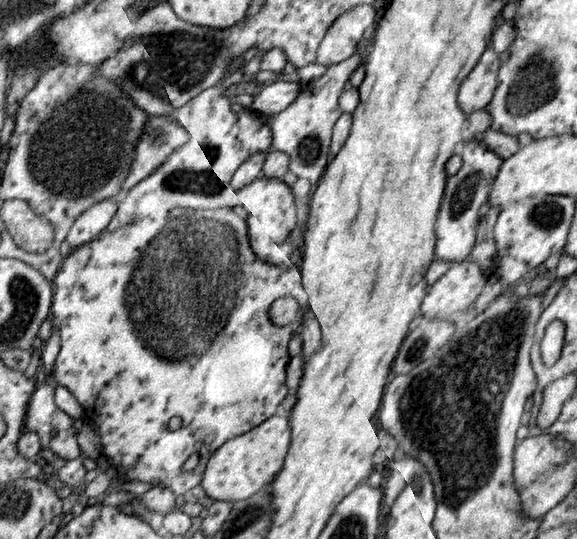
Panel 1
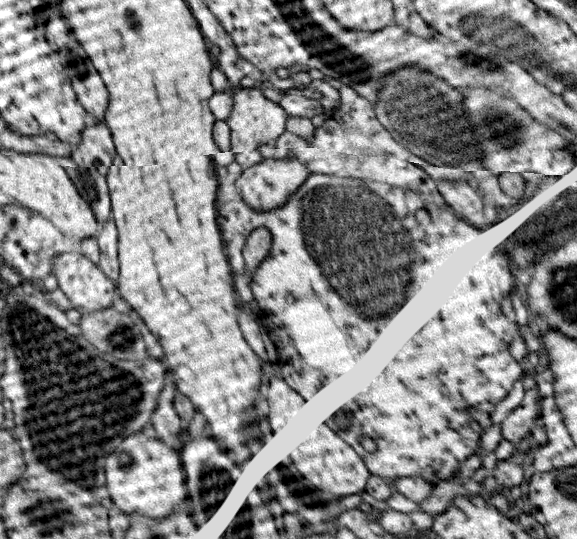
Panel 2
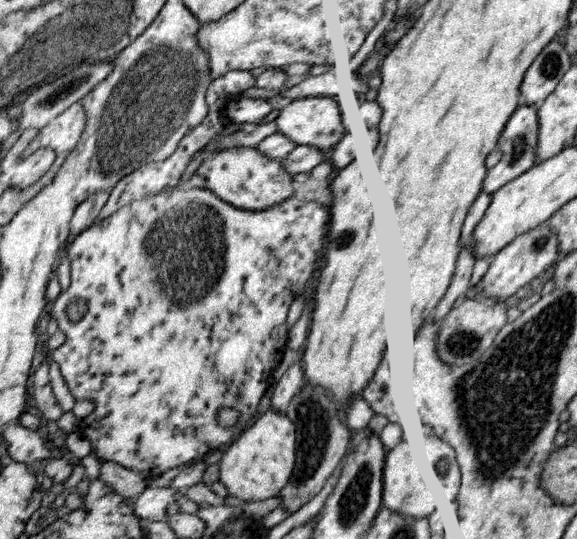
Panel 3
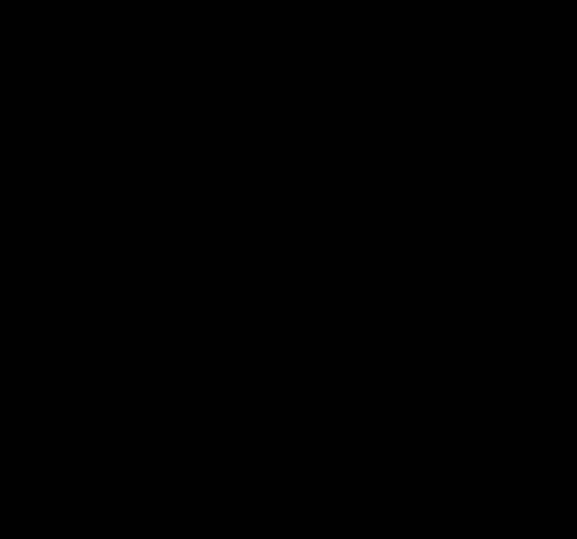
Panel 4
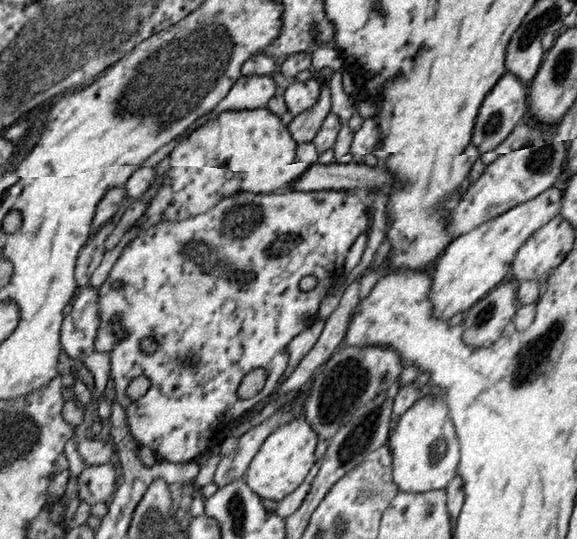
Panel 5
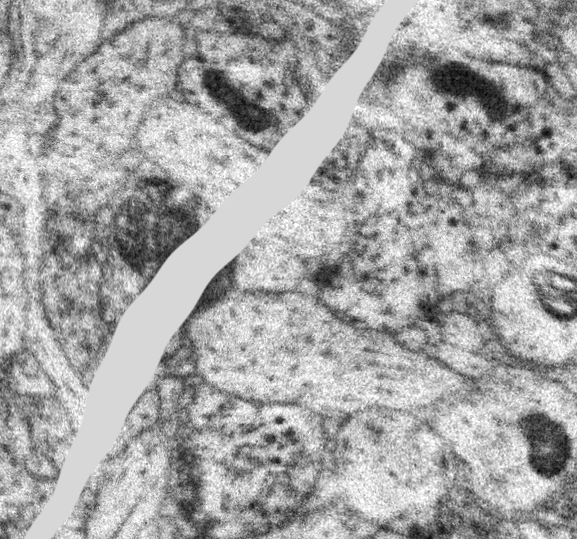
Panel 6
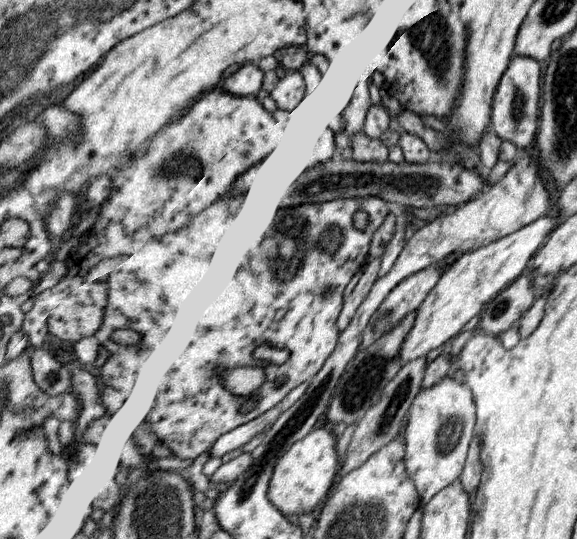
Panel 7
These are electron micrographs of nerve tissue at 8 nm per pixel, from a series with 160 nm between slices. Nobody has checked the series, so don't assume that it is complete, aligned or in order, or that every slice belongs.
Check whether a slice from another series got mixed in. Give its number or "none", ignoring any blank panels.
6

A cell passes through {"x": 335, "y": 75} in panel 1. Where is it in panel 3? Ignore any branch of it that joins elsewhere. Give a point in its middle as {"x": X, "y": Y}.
{"x": 309, "y": 121}

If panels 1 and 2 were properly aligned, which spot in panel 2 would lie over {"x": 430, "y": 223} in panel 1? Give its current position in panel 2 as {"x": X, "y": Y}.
{"x": 127, "y": 227}

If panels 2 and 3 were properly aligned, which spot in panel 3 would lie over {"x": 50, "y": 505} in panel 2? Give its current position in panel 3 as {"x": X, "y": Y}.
{"x": 506, "y": 524}

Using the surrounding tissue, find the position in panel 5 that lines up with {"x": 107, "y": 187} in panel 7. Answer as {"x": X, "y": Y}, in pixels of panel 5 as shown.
{"x": 138, "y": 175}

